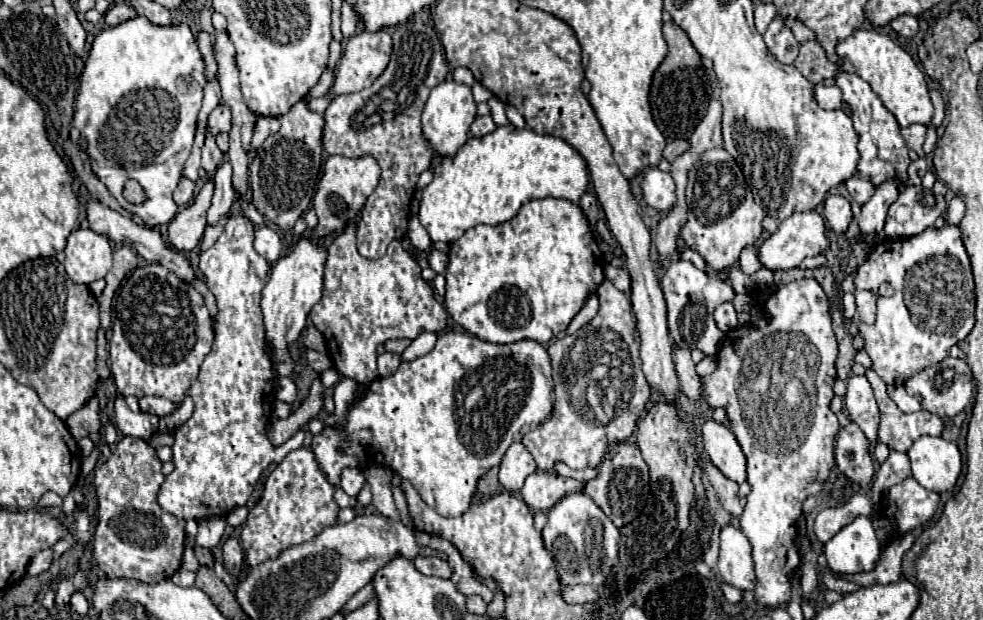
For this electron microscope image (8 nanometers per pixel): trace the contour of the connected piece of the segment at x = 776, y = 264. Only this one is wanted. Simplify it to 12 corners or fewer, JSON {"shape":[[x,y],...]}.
{"shape":[[817,211],[793,213],[759,247],[771,271],[827,249]]}

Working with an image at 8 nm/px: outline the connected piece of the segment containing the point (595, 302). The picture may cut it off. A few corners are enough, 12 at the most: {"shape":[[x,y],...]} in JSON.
{"shape":[[593,293],[583,309],[573,317],[567,333],[587,325],[599,311],[599,299]]}

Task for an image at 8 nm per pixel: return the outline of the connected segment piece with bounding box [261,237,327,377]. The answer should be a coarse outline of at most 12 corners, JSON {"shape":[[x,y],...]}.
{"shape":[[303,237],[263,289],[275,373],[293,371],[287,345],[323,295],[327,247]]}

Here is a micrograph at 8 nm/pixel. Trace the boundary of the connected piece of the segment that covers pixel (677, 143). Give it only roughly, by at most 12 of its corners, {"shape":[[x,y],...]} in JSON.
{"shape":[[676,139],[667,144],[663,158],[675,160],[689,149],[689,142]]}

